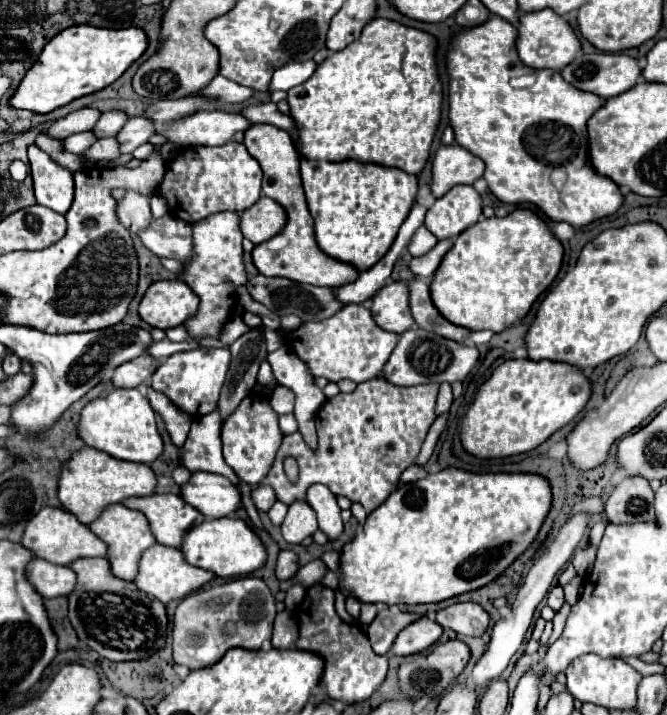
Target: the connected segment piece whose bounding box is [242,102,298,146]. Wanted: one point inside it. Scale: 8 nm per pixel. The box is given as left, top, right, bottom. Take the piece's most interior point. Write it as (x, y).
(268, 113)

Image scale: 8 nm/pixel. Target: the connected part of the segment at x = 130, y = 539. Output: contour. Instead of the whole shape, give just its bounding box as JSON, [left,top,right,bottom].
[90,504,156,580]

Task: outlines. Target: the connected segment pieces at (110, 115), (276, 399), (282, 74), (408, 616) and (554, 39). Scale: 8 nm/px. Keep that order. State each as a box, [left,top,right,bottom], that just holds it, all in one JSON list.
[[94,110,128,138],[270,386,294,414],[268,60,316,92],[368,608,420,654],[518,8,580,70]]

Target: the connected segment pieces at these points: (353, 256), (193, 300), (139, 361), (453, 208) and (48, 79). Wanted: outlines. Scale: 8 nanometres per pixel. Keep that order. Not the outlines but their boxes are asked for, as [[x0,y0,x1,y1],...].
[[300,158,418,272],[138,280,200,328],[112,354,158,388],[424,186,482,238],[10,24,148,114]]

